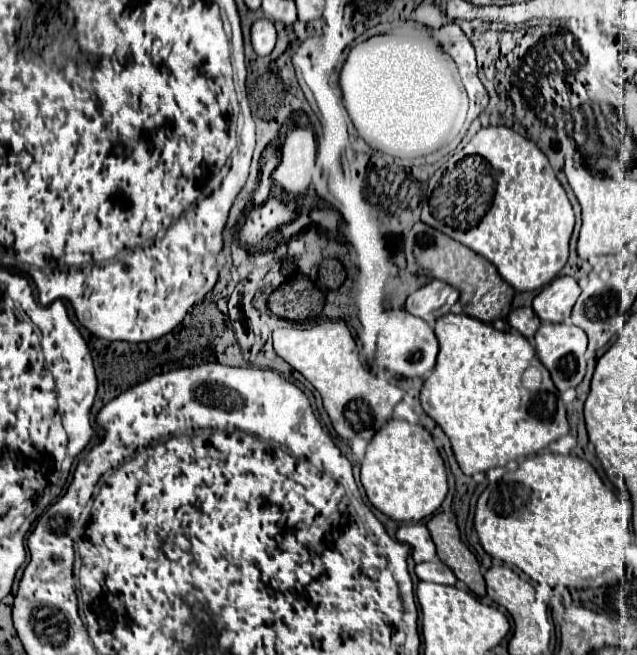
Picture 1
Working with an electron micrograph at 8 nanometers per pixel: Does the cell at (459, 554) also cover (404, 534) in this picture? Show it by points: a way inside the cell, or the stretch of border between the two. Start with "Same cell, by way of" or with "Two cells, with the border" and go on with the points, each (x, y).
Two cells, with the border (426, 524), (426, 527), (428, 528), (428, 531), (430, 532), (430, 535), (432, 536), (434, 543), (436, 544), (438, 558)

